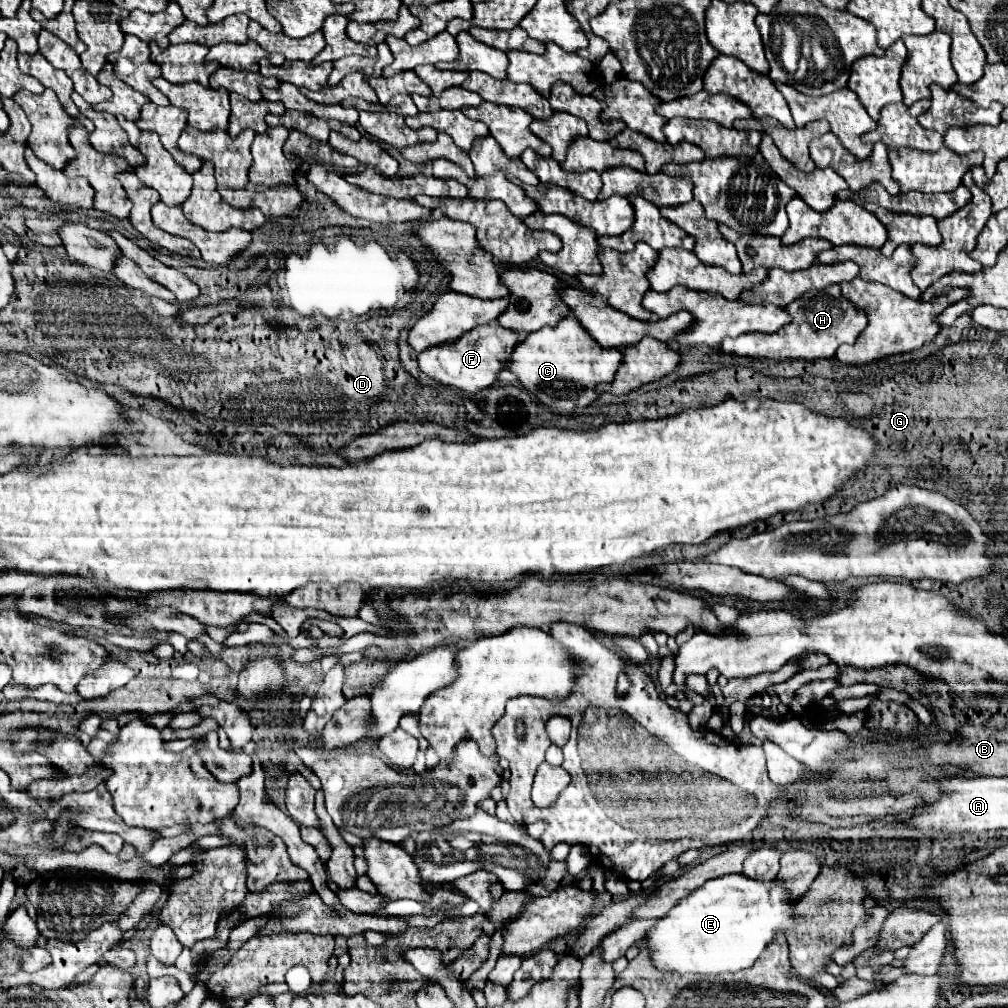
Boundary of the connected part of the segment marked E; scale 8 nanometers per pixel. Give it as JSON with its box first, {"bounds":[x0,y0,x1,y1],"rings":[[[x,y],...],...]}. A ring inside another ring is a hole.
{"bounds":[645,875,795,975],"rings":[[[723,875],[717,879],[707,881],[683,901],[679,901],[663,919],[659,919],[645,935],[645,949],[655,969],[663,973],[677,973],[677,975],[719,975],[719,973],[733,973],[751,967],[759,953],[769,945],[773,937],[773,929],[789,929],[795,925],[793,915],[795,905],[789,901],[789,893],[779,885],[779,881],[755,881],[749,877],[739,875]]]}

